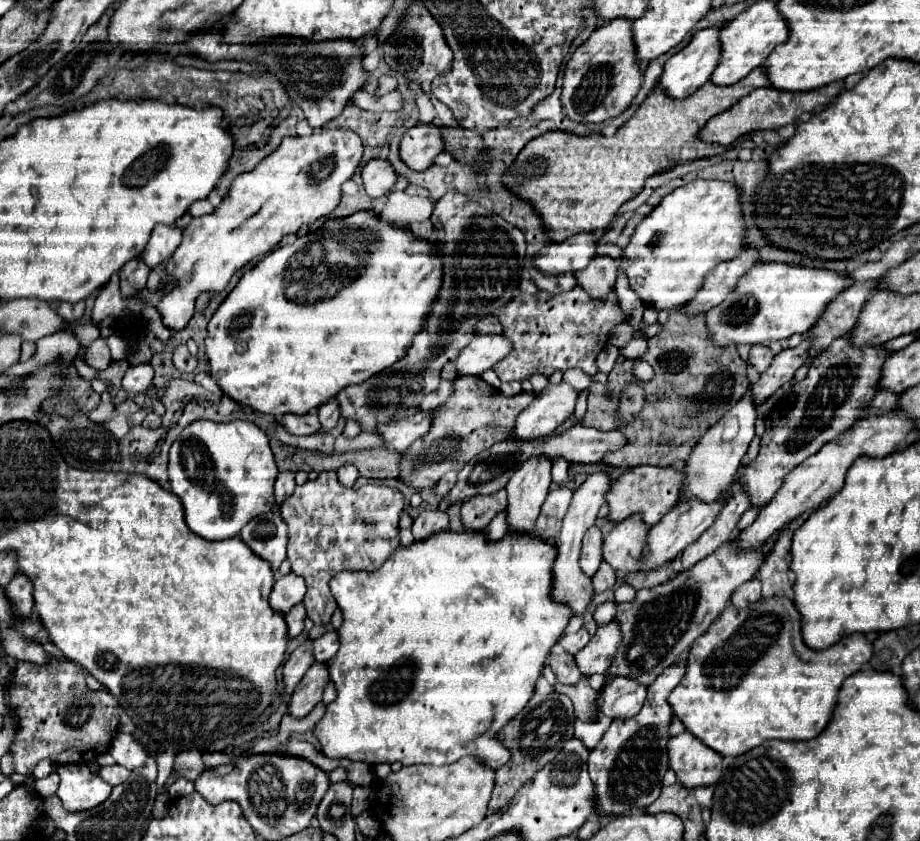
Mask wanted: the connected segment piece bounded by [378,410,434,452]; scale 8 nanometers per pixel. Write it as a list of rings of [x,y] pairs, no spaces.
[[[420,410],[406,420],[396,420],[390,424],[380,424],[378,434],[384,438],[384,446],[388,450],[402,452],[408,448],[416,438],[422,438],[432,428],[432,412],[434,410]]]

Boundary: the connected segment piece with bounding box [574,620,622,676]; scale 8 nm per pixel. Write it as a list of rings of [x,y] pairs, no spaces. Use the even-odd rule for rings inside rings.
[[[612,620],[604,626],[600,626],[596,636],[592,636],[592,640],[588,642],[588,646],[574,656],[580,672],[584,676],[592,676],[598,672],[604,674],[608,670],[608,666],[612,664],[616,650],[620,648],[620,638],[622,638],[620,622]]]

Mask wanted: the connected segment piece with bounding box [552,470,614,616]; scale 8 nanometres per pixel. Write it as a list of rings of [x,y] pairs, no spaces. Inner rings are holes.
[[[604,470],[600,472],[592,472],[584,484],[574,492],[574,498],[572,498],[572,504],[564,516],[564,524],[562,524],[562,530],[560,534],[556,536],[556,548],[558,548],[558,558],[556,558],[556,564],[554,564],[554,592],[552,592],[552,598],[556,602],[566,602],[568,606],[572,606],[574,614],[578,616],[584,616],[590,606],[592,606],[592,596],[594,596],[594,586],[592,586],[592,578],[588,578],[588,574],[584,574],[578,566],[578,556],[580,556],[580,544],[582,544],[582,536],[584,532],[594,526],[596,522],[596,516],[598,516],[598,510],[602,504],[606,504],[606,494],[608,490],[612,488],[612,476]]]

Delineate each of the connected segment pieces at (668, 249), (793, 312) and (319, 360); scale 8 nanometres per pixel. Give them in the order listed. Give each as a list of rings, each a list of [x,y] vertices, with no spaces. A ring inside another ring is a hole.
[[[692,180],[676,190],[672,190],[638,226],[636,232],[622,252],[624,264],[630,278],[630,286],[642,298],[644,304],[652,304],[660,310],[686,304],[696,290],[704,284],[706,274],[722,260],[736,258],[746,242],[744,212],[742,212],[742,190],[736,184],[724,180]]]
[[[758,262],[738,282],[736,290],[716,308],[708,310],[706,320],[714,344],[766,344],[784,340],[792,334],[808,334],[824,314],[828,304],[840,296],[854,278],[846,272],[810,268],[788,262]]]
[[[372,210],[356,212],[344,218],[344,228],[340,228],[340,232],[326,232],[324,228],[320,228],[316,232],[308,232],[306,236],[298,236],[294,244],[286,244],[272,250],[264,260],[248,268],[244,276],[240,278],[240,282],[234,286],[234,290],[226,296],[226,300],[218,306],[218,310],[210,318],[208,336],[206,336],[206,354],[210,362],[210,374],[220,380],[220,388],[226,396],[234,398],[240,404],[250,406],[252,410],[270,414],[274,418],[288,412],[306,414],[312,408],[318,408],[320,404],[334,398],[340,390],[344,390],[344,386],[366,382],[370,376],[380,374],[382,370],[394,366],[398,360],[404,358],[404,354],[412,346],[414,336],[418,334],[420,328],[424,328],[424,322],[430,318],[436,298],[440,294],[442,260],[444,260],[444,254],[440,252],[440,248],[436,248],[436,244],[414,236],[414,232],[408,228],[400,228],[392,222],[380,220],[380,216],[376,216]]]

